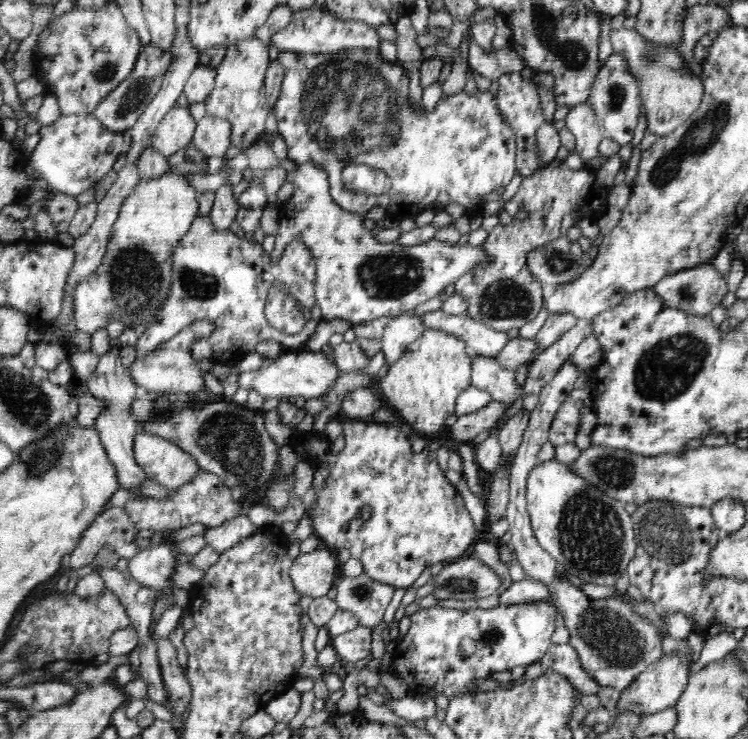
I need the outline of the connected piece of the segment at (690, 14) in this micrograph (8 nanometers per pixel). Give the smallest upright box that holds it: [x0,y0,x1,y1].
[679,4,732,76]

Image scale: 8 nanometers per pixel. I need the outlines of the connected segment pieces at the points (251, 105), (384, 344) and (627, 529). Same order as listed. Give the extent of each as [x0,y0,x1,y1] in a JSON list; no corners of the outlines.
[[204,37,270,148],[381,311,424,365],[526,458,637,587]]

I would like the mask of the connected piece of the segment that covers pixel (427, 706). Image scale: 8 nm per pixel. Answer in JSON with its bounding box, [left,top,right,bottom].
[386,694,436,723]

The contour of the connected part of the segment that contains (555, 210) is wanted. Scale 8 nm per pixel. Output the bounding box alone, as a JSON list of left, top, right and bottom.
[455,162,609,332]

